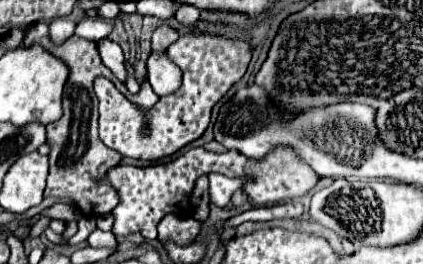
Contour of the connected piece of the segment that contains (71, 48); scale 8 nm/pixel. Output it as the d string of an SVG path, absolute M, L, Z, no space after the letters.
M36 22L31 25L26 38L24 38L24 44L26 46L40 44L46 50L54 52L54 56L62 58L70 66L70 78L64 88L64 114L62 114L62 118L46 124L48 146L52 150L50 150L50 174L48 174L48 184L46 184L44 196L70 196L76 202L76 208L84 210L86 216L108 214L120 204L120 198L118 198L118 192L114 190L114 186L110 186L110 182L106 182L106 174L110 168L120 164L122 154L106 148L104 142L98 138L98 124L96 124L98 114L96 114L96 100L92 94L92 82L98 76L108 78L132 104L136 104L142 110L150 110L158 102L158 96L154 94L154 90L150 88L148 82L142 84L142 88L136 96L130 94L125 83L120 82L102 64L96 42L84 40L80 36L70 36L64 44L54 44L48 38L47 27L49 27L48 24L44 22Z

